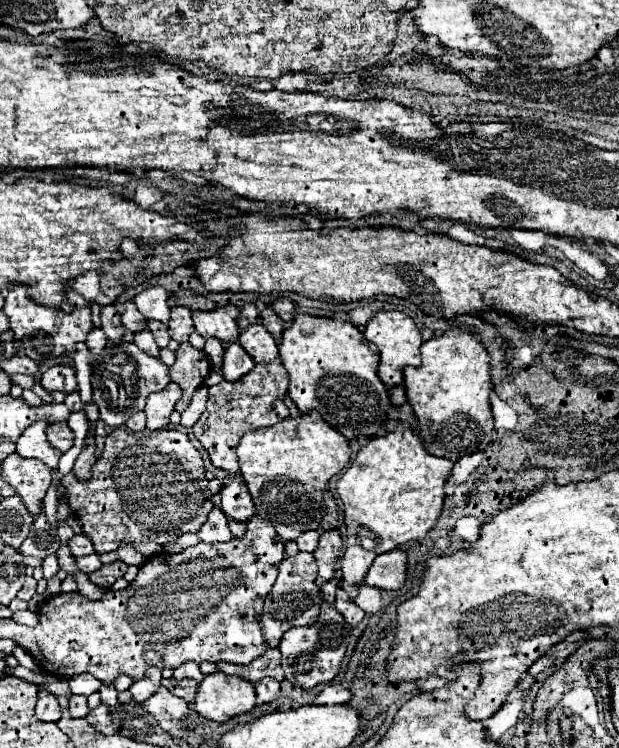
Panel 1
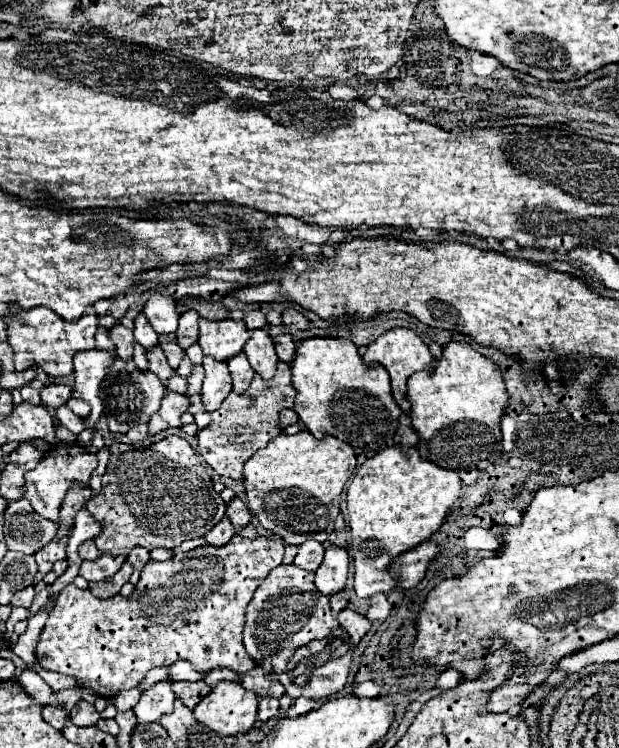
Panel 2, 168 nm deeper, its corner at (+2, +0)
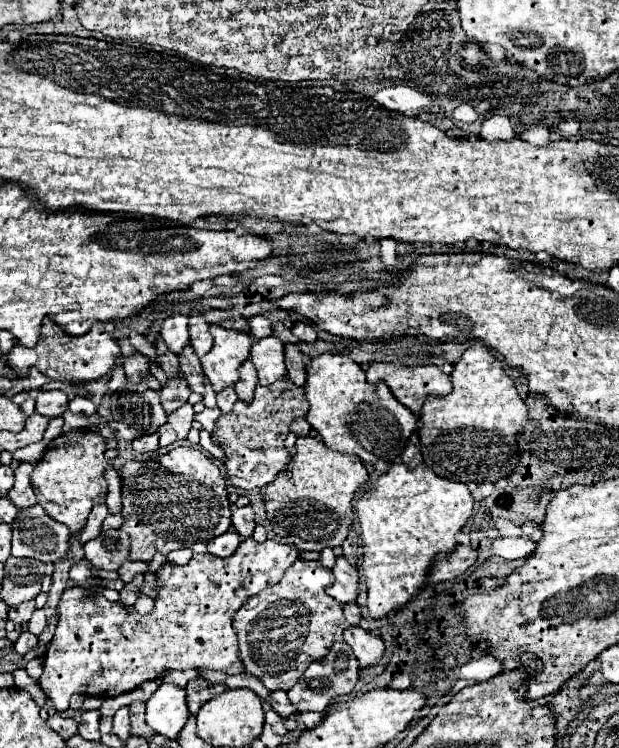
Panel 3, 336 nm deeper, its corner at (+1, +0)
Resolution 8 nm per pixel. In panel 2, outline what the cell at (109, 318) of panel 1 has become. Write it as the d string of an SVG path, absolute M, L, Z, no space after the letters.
M116 322L116 324L108 330L108 336L110 336L110 340L114 342L114 346L116 346L116 354L118 354L122 360L132 358L134 336L132 336L132 330L130 330L130 328L126 328L124 324Z

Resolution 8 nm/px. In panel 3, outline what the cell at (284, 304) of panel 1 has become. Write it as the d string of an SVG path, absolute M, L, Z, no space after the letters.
M297 322L291 332L301 340L301 342L315 342L317 340L317 332L313 330L313 326L305 324L305 322Z

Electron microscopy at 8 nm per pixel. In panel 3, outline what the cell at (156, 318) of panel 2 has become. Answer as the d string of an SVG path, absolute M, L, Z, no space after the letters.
M175 314L161 322L161 338L173 354L181 354L185 346L189 346L189 318Z

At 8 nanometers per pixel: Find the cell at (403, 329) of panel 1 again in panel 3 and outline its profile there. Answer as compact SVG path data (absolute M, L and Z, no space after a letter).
M379 362L369 366L367 380L371 384L385 382L393 396L413 414L421 412L421 406L429 396L447 396L453 390L449 376L445 376L439 366L407 368Z

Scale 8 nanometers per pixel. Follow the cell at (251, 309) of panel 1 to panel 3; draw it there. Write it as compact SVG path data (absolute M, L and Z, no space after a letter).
M253 316L251 320L251 336L255 338L267 338L273 334L273 322L265 316Z

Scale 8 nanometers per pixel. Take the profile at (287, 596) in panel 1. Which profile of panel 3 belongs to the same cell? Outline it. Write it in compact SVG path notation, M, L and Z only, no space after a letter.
M295 560L295 564L285 572L283 580L255 596L251 596L233 616L233 628L239 638L239 658L243 660L245 672L259 678L265 688L271 692L275 690L291 690L295 682L303 676L307 666L319 658L329 654L331 646L343 640L343 630L349 626L343 608L331 596L327 596L327 588L333 586L335 578L329 568L323 568L319 562Z

